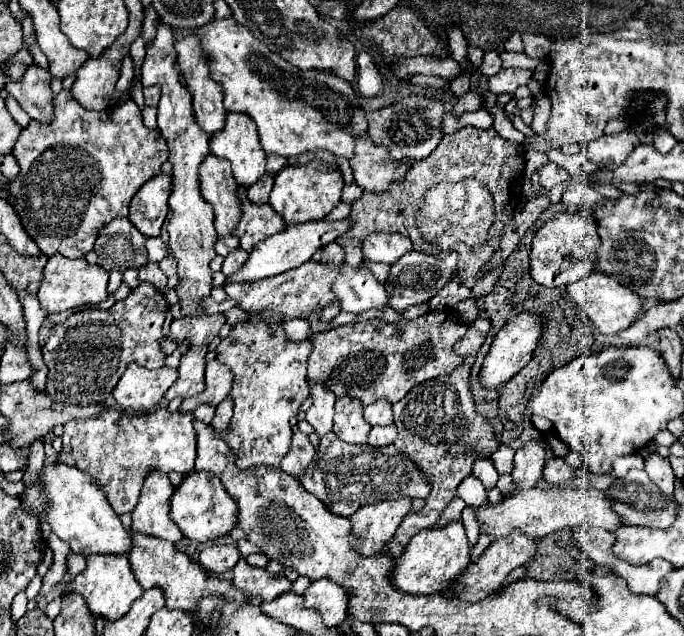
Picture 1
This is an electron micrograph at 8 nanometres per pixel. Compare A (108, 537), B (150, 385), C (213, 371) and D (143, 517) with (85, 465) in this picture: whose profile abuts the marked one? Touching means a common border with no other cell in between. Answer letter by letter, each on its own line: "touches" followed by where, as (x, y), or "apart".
A: touches (92, 480)
B: touches (144, 412)
C: touches (185, 413)
D: touches (143, 484)

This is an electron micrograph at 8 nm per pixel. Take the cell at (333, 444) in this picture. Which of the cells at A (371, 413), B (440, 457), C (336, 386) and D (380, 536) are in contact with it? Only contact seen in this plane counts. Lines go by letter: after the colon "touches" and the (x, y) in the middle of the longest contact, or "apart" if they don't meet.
A: apart
B: touches (416, 466)
C: apart
D: touches (380, 501)

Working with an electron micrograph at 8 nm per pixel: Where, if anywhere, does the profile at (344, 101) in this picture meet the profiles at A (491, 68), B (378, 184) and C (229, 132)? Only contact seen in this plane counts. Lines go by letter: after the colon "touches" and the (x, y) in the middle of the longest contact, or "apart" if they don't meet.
A: apart
B: touches (354, 146)
C: touches (255, 125)

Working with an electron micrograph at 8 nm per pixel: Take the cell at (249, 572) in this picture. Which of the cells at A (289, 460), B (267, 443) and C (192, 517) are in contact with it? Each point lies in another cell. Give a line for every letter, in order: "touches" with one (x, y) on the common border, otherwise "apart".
A: apart
B: apart
C: apart

